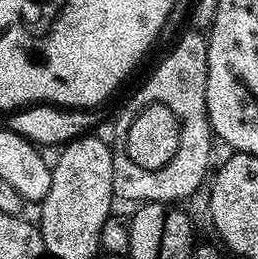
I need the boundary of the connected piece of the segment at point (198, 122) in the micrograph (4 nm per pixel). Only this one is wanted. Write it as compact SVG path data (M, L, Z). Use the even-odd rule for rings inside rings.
M185 30L173 48L157 64L145 85L126 102L115 116L113 136L129 136L133 123L145 116L156 104L165 104L165 120L177 124L177 144L115 144L112 160L112 188L116 199L142 203L170 203L191 195L204 180L211 150L215 145L213 128L207 114L208 39L200 31Z

